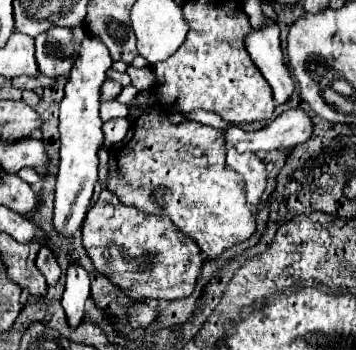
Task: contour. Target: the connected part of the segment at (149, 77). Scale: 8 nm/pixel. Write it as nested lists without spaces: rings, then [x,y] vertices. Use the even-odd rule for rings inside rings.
[[[128,67],[128,75],[132,79],[132,85],[138,91],[150,91],[154,87],[154,71],[152,71],[152,67],[144,67],[144,69]]]

